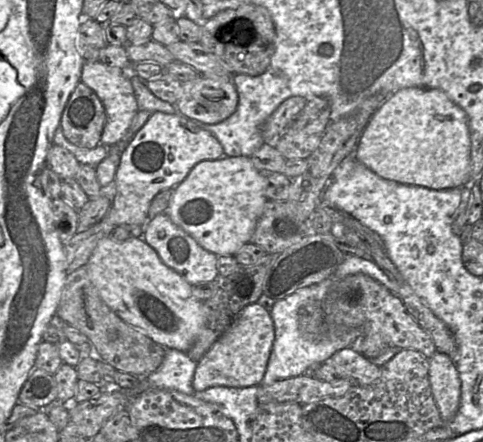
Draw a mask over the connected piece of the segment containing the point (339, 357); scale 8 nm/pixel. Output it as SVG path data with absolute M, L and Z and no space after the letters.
M352 347L335 352L327 361L334 365L340 378L351 380L353 385L369 385L381 374L379 366Z

